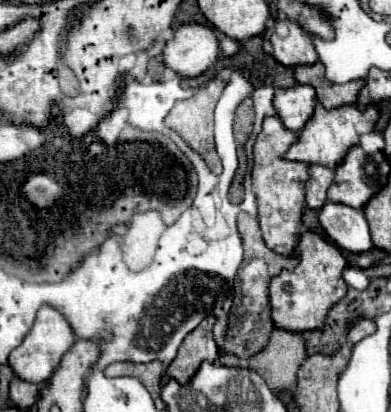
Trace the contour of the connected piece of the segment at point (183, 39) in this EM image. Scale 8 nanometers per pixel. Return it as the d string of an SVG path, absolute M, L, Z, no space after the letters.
M187 23L175 31L173 41L163 49L165 67L183 77L197 77L209 69L219 55L219 43L205 25Z

